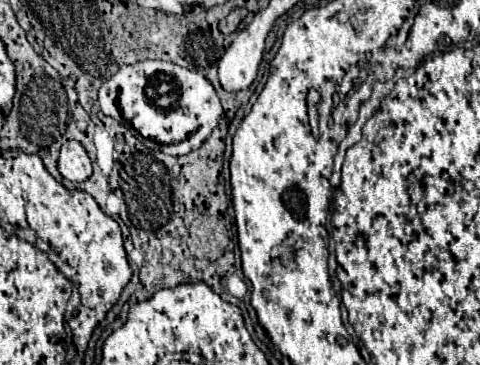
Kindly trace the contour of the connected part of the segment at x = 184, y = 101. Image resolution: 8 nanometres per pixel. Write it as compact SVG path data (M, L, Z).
M140 61L120 67L120 71L110 77L100 89L100 103L106 109L106 91L116 91L116 103L122 117L146 139L160 145L184 141L190 133L204 129L212 133L224 113L220 99L212 83L190 69L184 69L170 61Z

